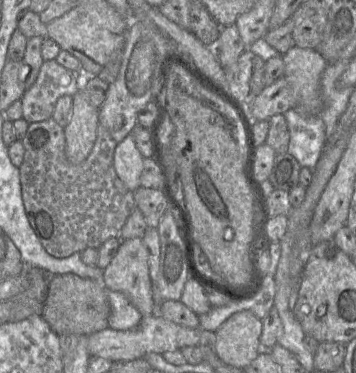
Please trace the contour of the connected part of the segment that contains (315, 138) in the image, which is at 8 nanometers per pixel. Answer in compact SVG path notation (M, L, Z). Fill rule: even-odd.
M295 109L284 114L290 133L288 153L301 167L314 170L326 145L326 126L318 115L301 115Z

